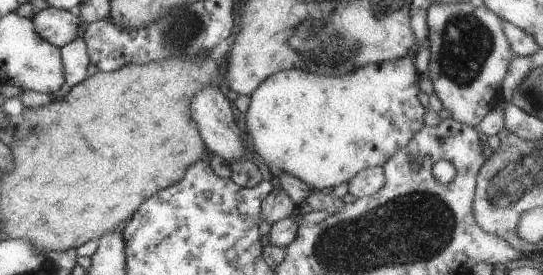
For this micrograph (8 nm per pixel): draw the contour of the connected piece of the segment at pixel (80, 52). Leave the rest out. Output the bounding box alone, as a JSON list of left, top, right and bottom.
[59,20,89,88]

